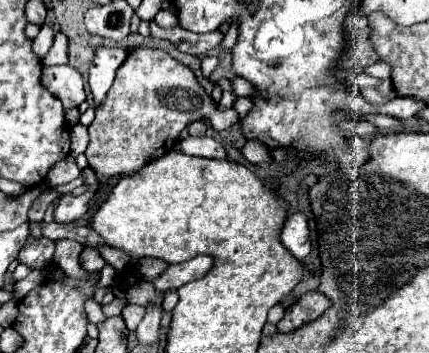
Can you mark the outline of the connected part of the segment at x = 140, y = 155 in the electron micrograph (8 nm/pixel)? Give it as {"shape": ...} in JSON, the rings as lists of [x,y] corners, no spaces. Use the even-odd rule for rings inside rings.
{"shape":[[[142,46],[130,50],[122,68],[118,68],[116,72],[116,80],[106,94],[102,108],[96,108],[96,118],[88,126],[90,144],[84,154],[100,184],[94,198],[90,200],[90,206],[96,202],[102,186],[106,186],[112,176],[128,170],[138,170],[150,160],[168,154],[172,150],[172,144],[180,138],[180,132],[202,116],[210,118],[216,132],[226,130],[240,120],[234,108],[222,112],[216,110],[214,100],[206,96],[192,70],[176,62],[168,52]],[[182,98],[188,98],[188,102],[182,102]]]}

